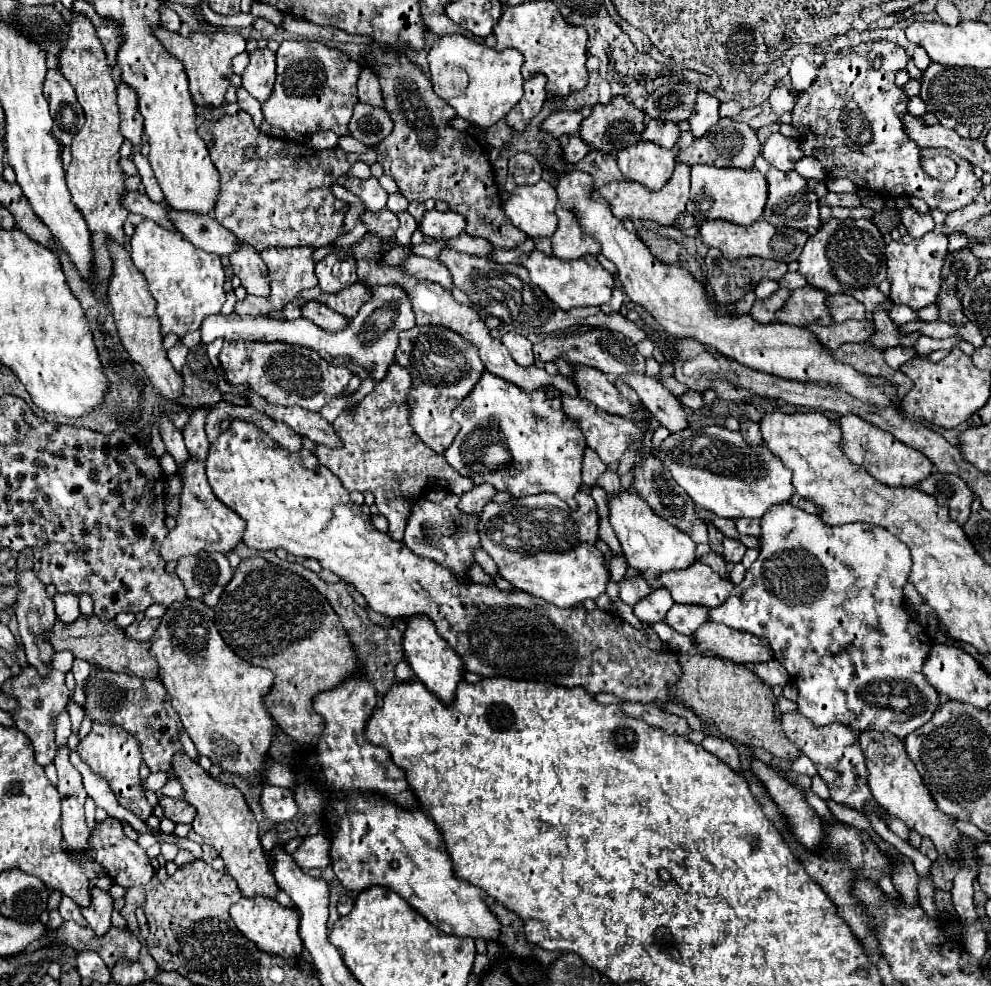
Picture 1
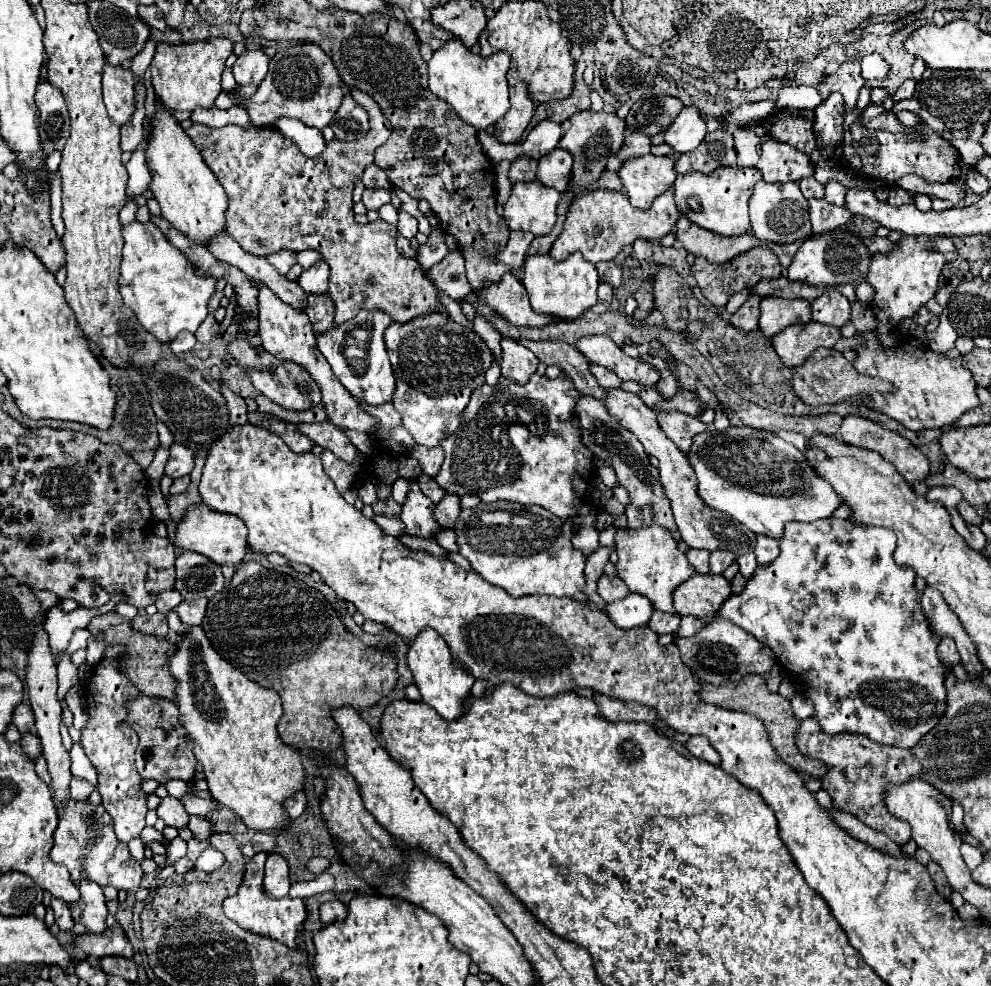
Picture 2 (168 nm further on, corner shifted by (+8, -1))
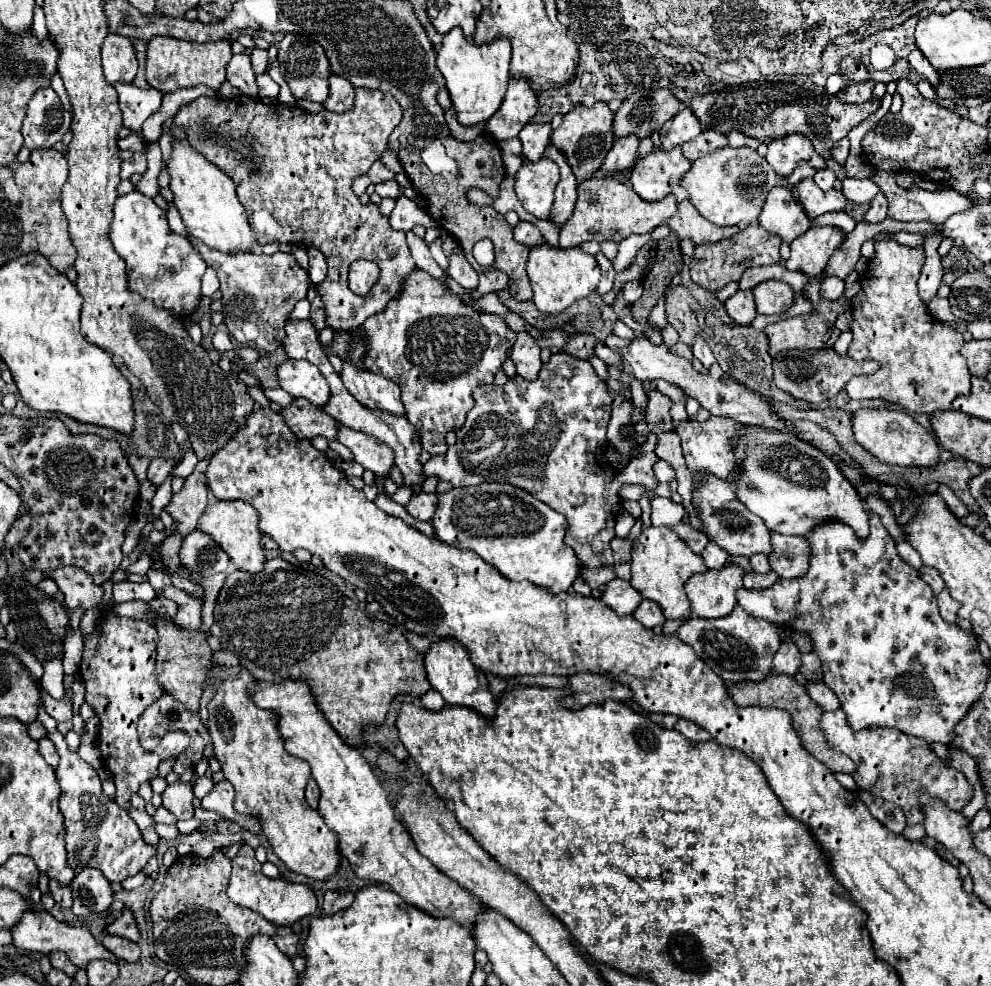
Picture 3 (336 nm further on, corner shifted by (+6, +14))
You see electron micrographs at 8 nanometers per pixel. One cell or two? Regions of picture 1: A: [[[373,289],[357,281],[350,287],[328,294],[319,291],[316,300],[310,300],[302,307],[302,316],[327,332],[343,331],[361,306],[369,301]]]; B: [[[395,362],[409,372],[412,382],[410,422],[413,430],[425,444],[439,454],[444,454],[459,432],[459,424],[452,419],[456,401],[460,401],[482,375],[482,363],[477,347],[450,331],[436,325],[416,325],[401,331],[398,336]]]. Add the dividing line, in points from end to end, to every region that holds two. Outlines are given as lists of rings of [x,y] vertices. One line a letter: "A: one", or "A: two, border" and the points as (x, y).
A: two, border (317, 301), (323, 302), (349, 320)
B: one

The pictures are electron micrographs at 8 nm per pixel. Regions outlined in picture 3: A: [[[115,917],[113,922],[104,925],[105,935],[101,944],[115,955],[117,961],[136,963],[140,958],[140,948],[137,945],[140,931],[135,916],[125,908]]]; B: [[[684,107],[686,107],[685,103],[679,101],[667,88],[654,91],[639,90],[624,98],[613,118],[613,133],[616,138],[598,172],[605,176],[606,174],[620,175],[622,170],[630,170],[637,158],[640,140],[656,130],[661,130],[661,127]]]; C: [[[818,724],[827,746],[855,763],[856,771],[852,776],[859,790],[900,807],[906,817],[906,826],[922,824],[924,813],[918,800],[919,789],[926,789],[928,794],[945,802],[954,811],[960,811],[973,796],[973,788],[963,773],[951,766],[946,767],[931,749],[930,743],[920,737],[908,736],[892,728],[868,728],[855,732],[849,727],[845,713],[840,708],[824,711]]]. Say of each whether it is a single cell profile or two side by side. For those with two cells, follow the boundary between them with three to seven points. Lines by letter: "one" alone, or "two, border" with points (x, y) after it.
A: two, border (105, 934), (123, 936), (136, 942)
B: two, border (616, 138), (618, 136), (625, 136), (628, 133), (634, 133), (641, 138)
C: one

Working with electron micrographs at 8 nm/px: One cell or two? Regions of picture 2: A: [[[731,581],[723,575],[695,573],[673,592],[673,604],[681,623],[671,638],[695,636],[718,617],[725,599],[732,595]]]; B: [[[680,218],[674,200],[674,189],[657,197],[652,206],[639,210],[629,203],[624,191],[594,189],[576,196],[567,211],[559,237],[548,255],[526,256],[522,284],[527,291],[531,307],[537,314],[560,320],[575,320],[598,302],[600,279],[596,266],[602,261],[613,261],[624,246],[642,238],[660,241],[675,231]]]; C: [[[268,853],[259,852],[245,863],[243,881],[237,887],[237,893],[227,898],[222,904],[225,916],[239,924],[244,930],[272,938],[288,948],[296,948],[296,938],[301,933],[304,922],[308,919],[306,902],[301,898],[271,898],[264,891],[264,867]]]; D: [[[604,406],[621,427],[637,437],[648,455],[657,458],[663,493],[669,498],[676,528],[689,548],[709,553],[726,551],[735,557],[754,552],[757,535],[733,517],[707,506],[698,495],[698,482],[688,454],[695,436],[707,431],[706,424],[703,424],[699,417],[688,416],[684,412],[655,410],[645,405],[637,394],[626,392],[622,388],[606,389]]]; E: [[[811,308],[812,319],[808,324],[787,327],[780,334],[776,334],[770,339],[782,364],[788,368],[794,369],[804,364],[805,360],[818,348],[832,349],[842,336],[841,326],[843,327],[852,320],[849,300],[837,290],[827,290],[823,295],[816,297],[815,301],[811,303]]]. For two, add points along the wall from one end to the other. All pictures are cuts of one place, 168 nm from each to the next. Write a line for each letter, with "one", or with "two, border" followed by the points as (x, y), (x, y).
A: two, border (681, 616), (693, 615), (705, 625)
B: two, border (548, 255), (557, 260), (562, 260), (569, 254), (577, 251), (586, 261), (593, 264)
C: one
D: two, border (657, 410), (655, 418), (658, 421), (660, 430), (687, 457)
E: two, border (812, 319), (821, 323), (829, 323), (839, 328)

